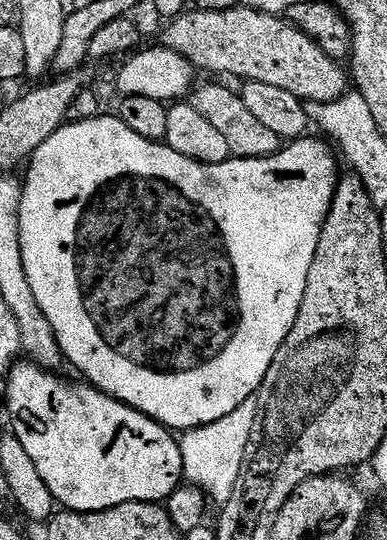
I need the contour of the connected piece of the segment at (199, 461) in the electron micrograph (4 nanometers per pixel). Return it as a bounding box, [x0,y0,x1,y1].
[181,399,257,502]

